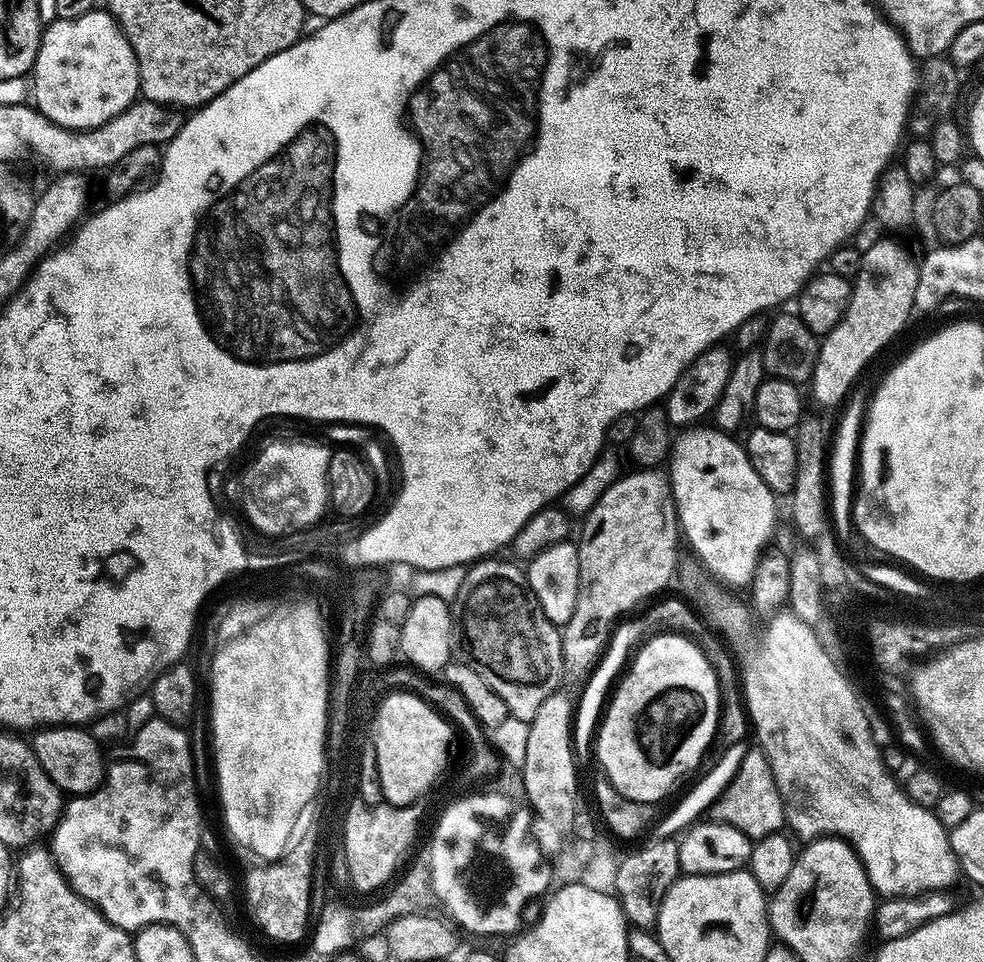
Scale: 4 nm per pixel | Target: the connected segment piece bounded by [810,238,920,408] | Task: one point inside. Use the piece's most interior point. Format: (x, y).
(882, 301)

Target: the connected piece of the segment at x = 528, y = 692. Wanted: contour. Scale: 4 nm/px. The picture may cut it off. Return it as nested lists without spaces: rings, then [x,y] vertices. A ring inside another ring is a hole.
[[[485,558],[469,567],[464,573],[462,590],[450,602],[455,635],[464,643],[463,659],[486,681],[486,686],[498,694],[508,707],[508,715],[530,722],[538,714],[538,706],[561,687],[566,661],[564,658],[561,629],[542,614],[538,598],[530,590],[526,572],[519,563],[511,564],[500,558]]]

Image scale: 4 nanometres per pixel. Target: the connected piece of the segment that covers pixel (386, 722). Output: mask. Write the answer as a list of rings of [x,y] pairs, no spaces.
[[[392,690],[374,712],[376,769],[383,799],[406,806],[417,803],[420,795],[439,778],[448,764],[448,747],[454,728],[432,705],[407,690]]]

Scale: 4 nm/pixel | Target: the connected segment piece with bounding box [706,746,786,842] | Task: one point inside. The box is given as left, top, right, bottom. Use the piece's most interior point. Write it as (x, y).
(751, 802)

